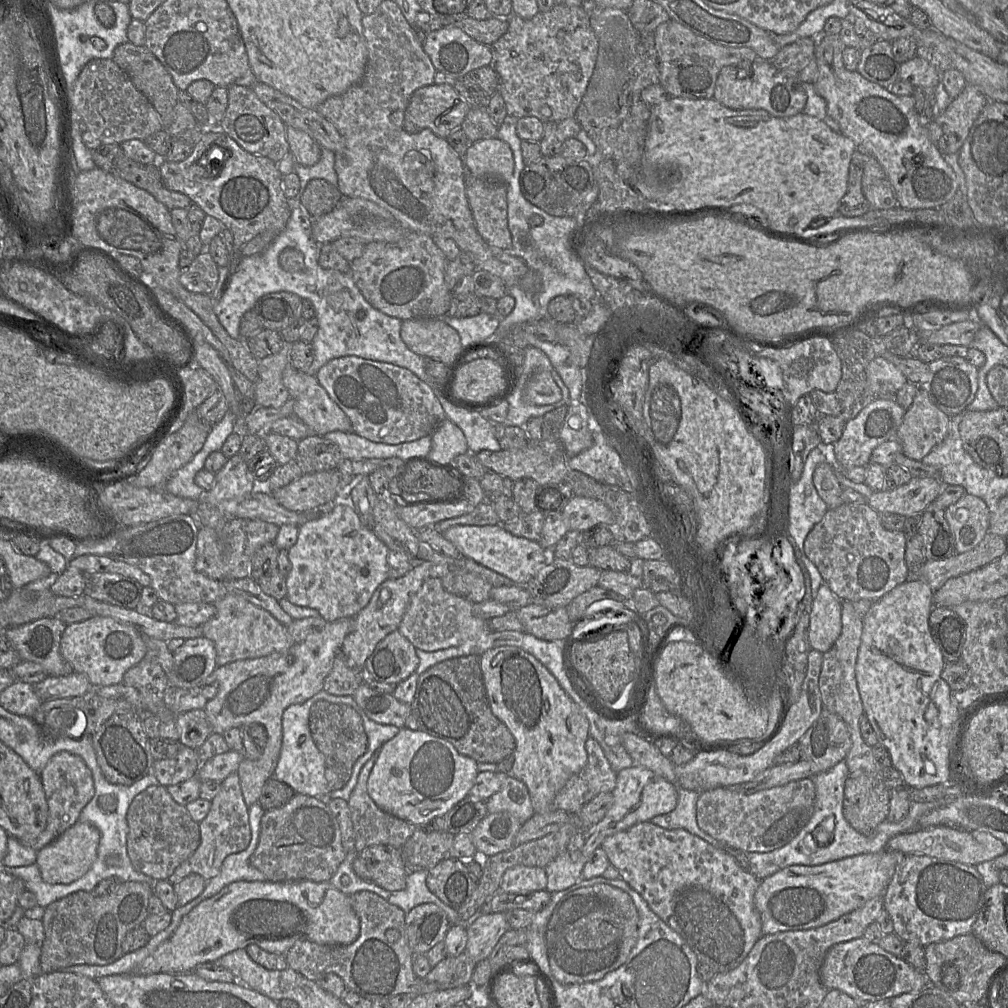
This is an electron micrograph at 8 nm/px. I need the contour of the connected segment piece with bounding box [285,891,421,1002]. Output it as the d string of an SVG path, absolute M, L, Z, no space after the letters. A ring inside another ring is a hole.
M369 891L349 895L350 903L360 921L358 938L349 945L319 945L310 941L296 942L285 954L289 968L316 981L328 973L335 973L344 982L346 991L374 1002L399 994L415 993L420 978L413 971L414 953L409 946L402 909Z

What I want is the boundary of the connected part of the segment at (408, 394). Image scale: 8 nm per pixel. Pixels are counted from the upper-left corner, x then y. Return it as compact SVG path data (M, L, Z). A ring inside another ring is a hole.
M357 356L334 358L316 374L318 383L349 418L353 431L390 445L431 436L446 414L432 387L406 368Z

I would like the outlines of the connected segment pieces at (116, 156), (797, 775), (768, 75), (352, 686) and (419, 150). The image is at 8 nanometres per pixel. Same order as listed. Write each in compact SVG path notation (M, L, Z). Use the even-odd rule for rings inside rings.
M101 144L91 151L96 167L146 190L169 210L188 209L193 203L187 195L164 186L158 164L142 164L130 159L120 144Z
M799 760L793 764L774 764L753 779L741 784L727 786L727 788L744 794L753 794L758 791L785 785L791 781L813 776L810 762Z
M757 58L751 63L749 75L739 79L736 66L723 67L718 75L713 99L733 110L761 109L777 118L788 118L802 113L807 95L798 73L777 69L768 60Z
M339 652L331 672L325 678L323 690L336 696L353 696L363 683L363 671L349 667L346 657Z
M426 128L414 134L402 129L369 129L344 137L344 146L334 152L338 189L343 197L360 197L370 200L389 211L404 229L434 237L452 239L462 252L474 261L476 270L487 271L499 277L507 288L520 287L528 297L541 290L540 275L531 270L520 257L510 250L502 250L487 244L478 233L466 195L466 168L463 158L445 138Z

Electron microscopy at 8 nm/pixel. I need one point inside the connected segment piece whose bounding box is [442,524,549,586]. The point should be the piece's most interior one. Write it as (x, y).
(519, 559)

